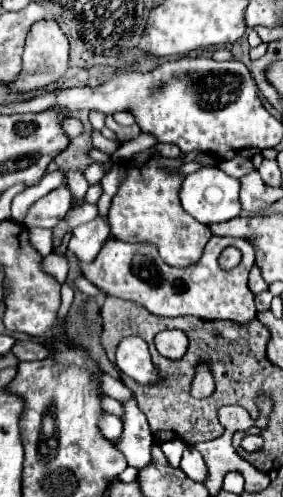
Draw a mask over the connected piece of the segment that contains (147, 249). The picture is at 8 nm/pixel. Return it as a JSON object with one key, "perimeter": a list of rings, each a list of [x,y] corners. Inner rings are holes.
{"perimeter":[[[212,236],[206,244],[202,258],[188,268],[174,268],[160,260],[152,244],[128,244],[110,238],[92,264],[80,262],[84,276],[102,288],[108,296],[134,300],[156,316],[198,316],[202,320],[236,320],[246,322],[256,318],[254,294],[248,288],[248,272],[254,264],[254,248],[248,240]],[[234,246],[240,250],[242,260],[232,270],[222,270],[218,256],[224,248]]]}

